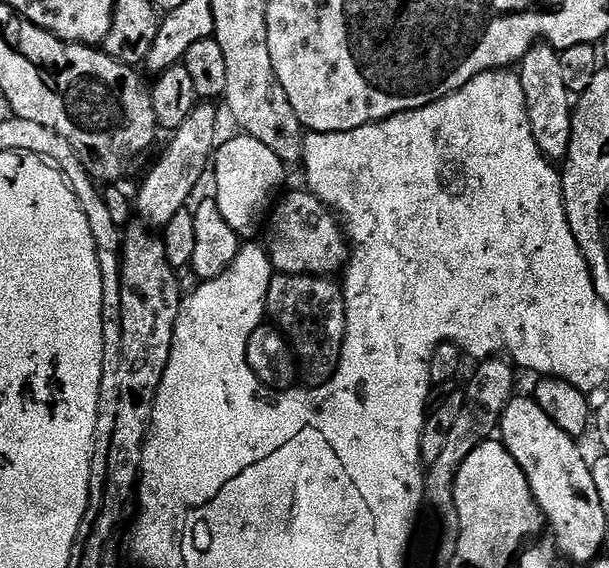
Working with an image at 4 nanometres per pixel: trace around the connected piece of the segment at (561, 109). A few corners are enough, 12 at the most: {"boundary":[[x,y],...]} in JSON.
{"boundary":[[554,51],[520,62],[526,120],[543,158],[570,149],[572,97]]}

